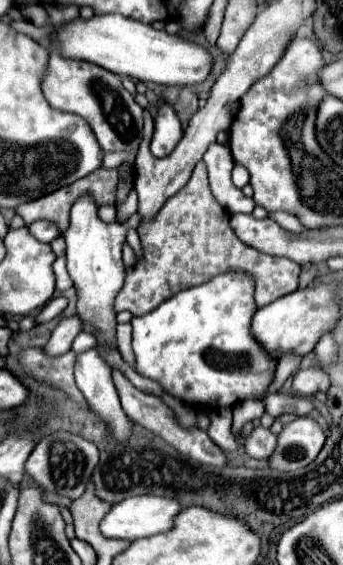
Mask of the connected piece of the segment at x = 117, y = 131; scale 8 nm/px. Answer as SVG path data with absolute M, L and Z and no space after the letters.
M51 44L49 68L43 78L43 94L51 108L85 118L103 152L131 152L139 148L143 140L143 108L123 88L117 74L91 62L67 60L59 56Z

